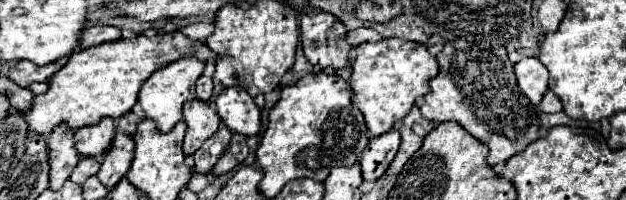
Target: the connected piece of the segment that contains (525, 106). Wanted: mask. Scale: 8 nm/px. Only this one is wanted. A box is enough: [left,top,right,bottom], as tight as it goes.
[421,40,541,166]

